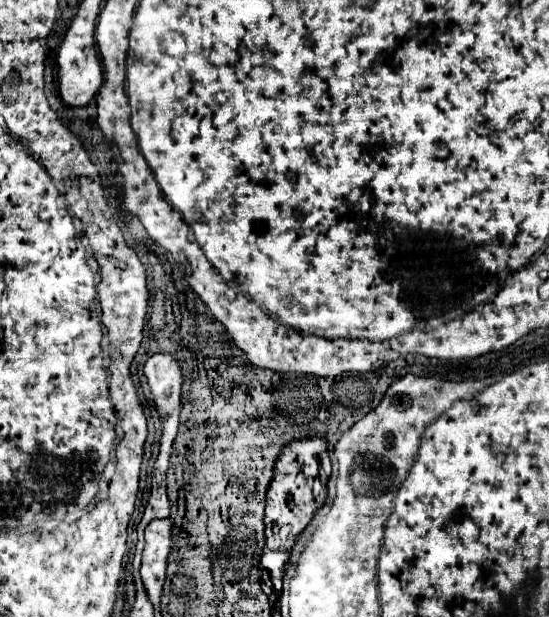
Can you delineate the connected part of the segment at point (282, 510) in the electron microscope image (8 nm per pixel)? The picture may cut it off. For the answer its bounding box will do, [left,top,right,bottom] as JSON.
[262,435,330,577]

